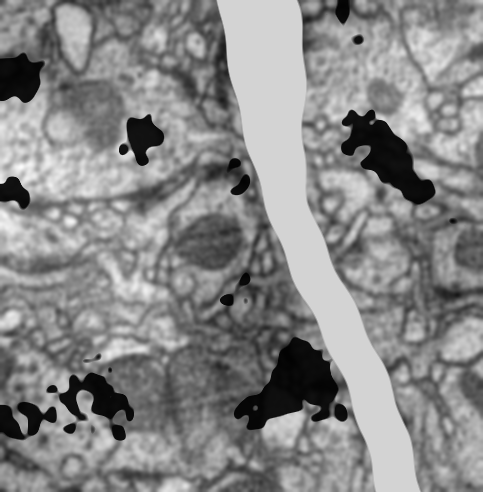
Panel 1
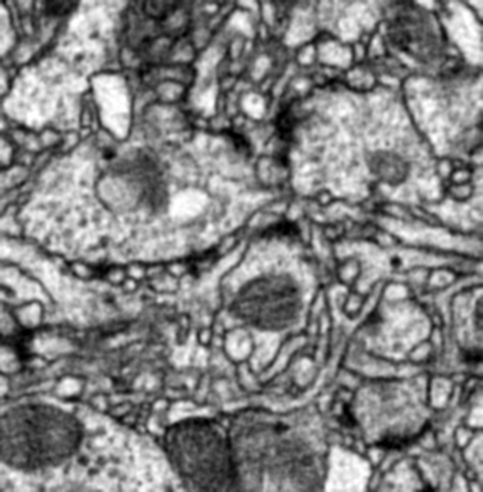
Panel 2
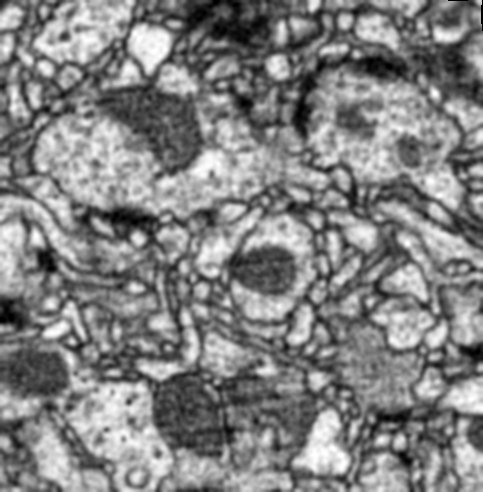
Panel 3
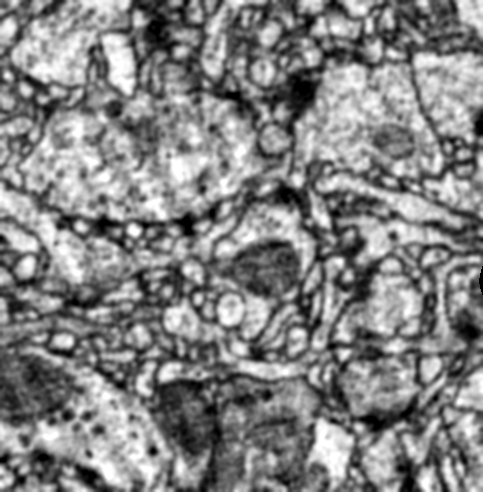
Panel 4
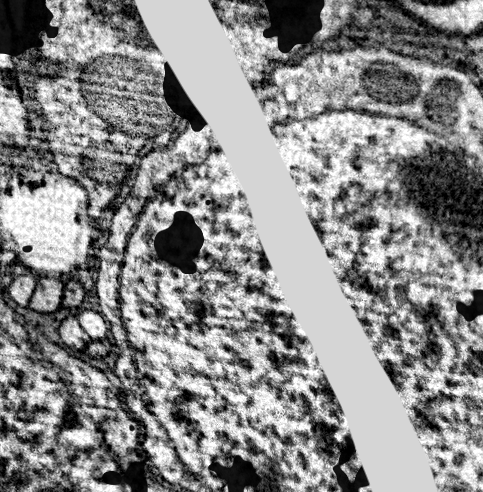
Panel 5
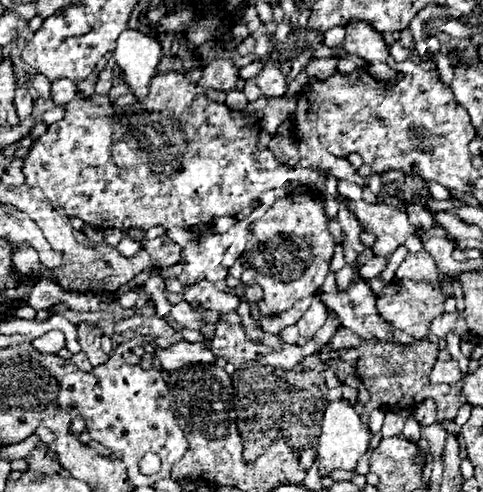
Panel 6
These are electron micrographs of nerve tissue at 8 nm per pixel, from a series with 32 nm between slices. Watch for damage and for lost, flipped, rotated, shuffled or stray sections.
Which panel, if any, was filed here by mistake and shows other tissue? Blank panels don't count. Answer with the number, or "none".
5

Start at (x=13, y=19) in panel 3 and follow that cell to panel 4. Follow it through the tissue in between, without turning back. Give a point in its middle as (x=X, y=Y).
(x=7, y=33)

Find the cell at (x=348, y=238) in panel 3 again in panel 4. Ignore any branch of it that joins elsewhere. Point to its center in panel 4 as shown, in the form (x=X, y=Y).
(x=377, y=239)

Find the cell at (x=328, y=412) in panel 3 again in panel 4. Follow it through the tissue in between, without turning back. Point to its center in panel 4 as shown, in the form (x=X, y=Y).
(x=324, y=469)

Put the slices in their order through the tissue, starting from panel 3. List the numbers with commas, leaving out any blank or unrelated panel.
3, 6, 1, 2, 4

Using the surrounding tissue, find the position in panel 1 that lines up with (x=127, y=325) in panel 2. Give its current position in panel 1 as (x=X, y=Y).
(x=72, y=260)

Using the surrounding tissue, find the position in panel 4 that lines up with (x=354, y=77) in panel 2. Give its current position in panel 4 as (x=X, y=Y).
(x=363, y=49)

